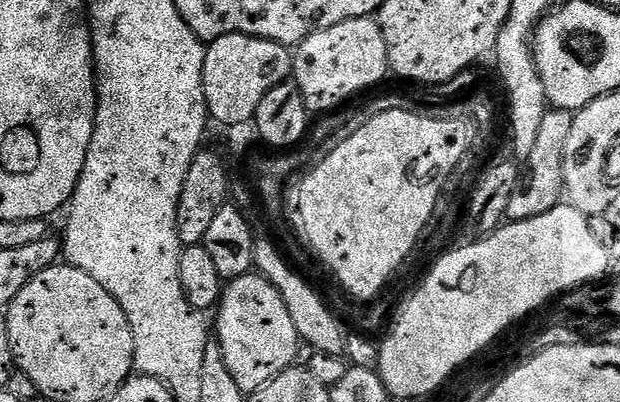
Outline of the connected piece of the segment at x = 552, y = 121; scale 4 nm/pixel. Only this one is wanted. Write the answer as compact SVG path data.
M552 108L541 119L541 127L537 130L537 143L533 143L531 156L525 161L525 183L520 184L515 194L509 199L506 220L528 221L537 219L537 215L545 215L545 211L553 211L564 200L565 190L565 142L569 140L569 134L573 127L575 113L569 109Z

